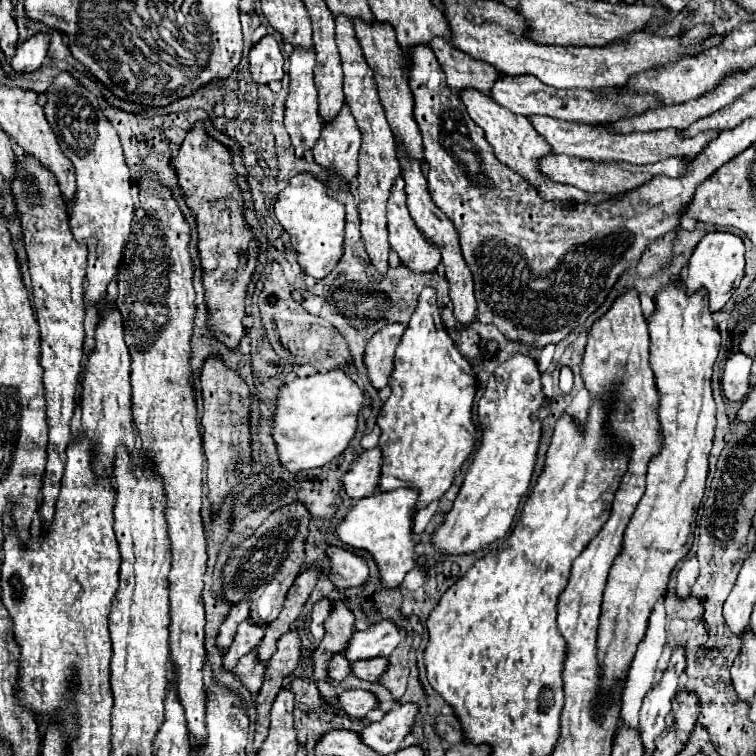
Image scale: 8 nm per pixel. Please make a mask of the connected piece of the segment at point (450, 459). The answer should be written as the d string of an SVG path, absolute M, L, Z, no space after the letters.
M432 296L418 298L408 328L404 324L388 324L378 330L366 346L364 362L374 388L384 388L388 380L392 388L378 416L378 426L382 428L378 444L382 448L382 480L378 488L380 492L418 488L420 498L416 510L420 510L452 486L456 472L476 448L478 426L472 420L476 396L474 368L456 348L446 328L434 324Z

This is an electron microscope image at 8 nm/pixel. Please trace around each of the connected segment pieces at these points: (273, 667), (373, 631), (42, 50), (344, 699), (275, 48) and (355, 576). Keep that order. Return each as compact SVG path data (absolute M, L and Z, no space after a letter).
M298 630L286 632L278 640L278 650L276 654L268 660L268 670L266 670L266 680L258 692L258 718L256 718L256 736L254 736L254 750L260 748L260 744L266 740L268 730L270 730L270 706L274 698L278 696L284 678L298 668L302 658L302 642L298 636Z
M382 620L376 626L356 632L344 652L344 656L354 660L368 660L376 656L390 656L400 642L406 640L406 630L396 626L392 620Z
M38 32L32 38L24 40L18 48L14 58L10 60L10 66L16 72L34 72L38 70L46 56L48 56L48 44L50 44L50 34L48 32Z
M342 690L338 696L338 712L352 718L364 718L376 706L378 698L368 690Z
M264 36L250 50L250 72L254 82L270 84L272 80L282 80L284 76L284 58L274 36Z
M328 548L326 554L330 556L330 562L332 562L330 580L338 590L366 584L370 568L362 556L344 548Z

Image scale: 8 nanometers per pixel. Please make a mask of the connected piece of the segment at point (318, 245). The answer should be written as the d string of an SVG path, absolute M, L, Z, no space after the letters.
M300 172L298 176L292 176L290 184L278 194L274 212L278 222L290 234L290 242L298 252L300 268L316 280L328 276L342 258L346 214L346 206L336 198L330 198L328 184L312 172Z

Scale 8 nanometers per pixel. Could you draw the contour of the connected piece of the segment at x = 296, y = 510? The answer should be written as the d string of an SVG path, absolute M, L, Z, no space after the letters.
M294 502L286 508L278 508L278 512L274 512L248 540L244 540L230 554L230 560L224 566L224 598L230 600L232 604L242 600L242 604L232 606L228 618L220 626L220 634L216 640L220 650L226 650L232 644L238 624L248 616L258 624L268 624L270 620L278 618L278 614L284 608L286 592L292 588L294 580L298 578L304 566L304 558L306 558L304 544L308 536L308 520L310 520L310 512L302 502Z

